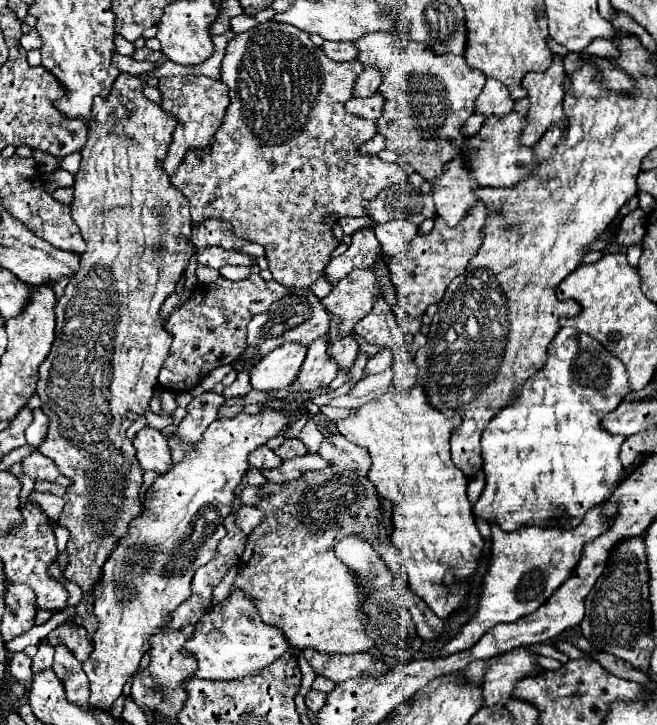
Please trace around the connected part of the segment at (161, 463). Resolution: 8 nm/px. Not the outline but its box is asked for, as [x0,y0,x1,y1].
[132,428,172,474]

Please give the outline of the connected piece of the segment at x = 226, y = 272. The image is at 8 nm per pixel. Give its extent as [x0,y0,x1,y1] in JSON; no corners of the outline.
[220,266,250,280]

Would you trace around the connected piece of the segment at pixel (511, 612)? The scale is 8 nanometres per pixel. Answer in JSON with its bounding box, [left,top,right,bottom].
[442,504,608,656]

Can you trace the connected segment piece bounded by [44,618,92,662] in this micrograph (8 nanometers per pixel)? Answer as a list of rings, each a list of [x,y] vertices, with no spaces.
[[[66,618],[58,628],[54,628],[44,642],[48,642],[50,646],[68,646],[68,650],[72,650],[72,654],[84,662],[90,652],[92,652],[92,642],[86,640],[86,630],[80,626],[72,626],[72,618]]]

